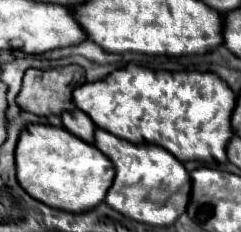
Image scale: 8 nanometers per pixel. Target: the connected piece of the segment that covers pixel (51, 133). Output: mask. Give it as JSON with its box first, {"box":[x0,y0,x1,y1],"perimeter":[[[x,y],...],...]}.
{"box":[16,124,114,212],"perimeter":[[[30,124],[22,130],[18,148],[16,148],[16,176],[20,186],[40,202],[60,208],[66,212],[86,212],[100,204],[106,196],[106,190],[110,188],[110,182],[114,180],[114,166],[110,158],[106,158],[94,144],[88,144],[74,134],[70,134],[64,128],[46,126],[46,124]]]}

